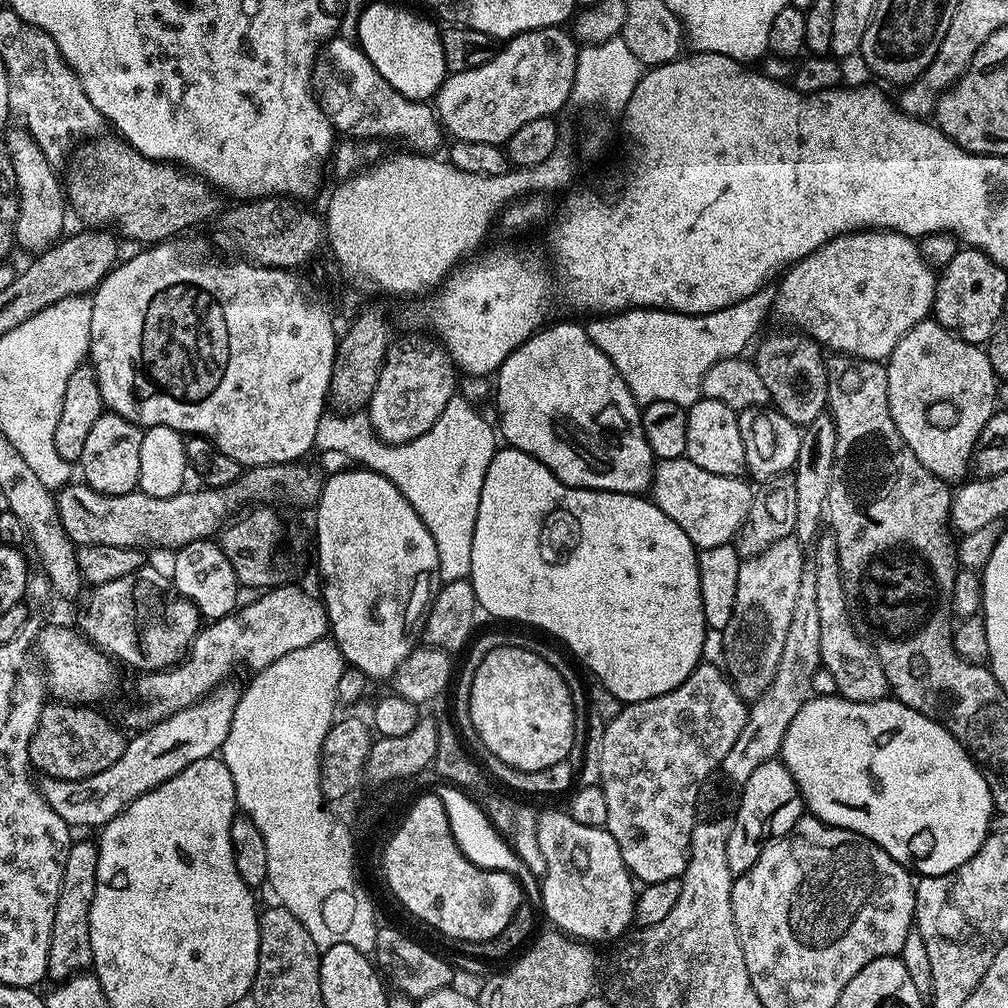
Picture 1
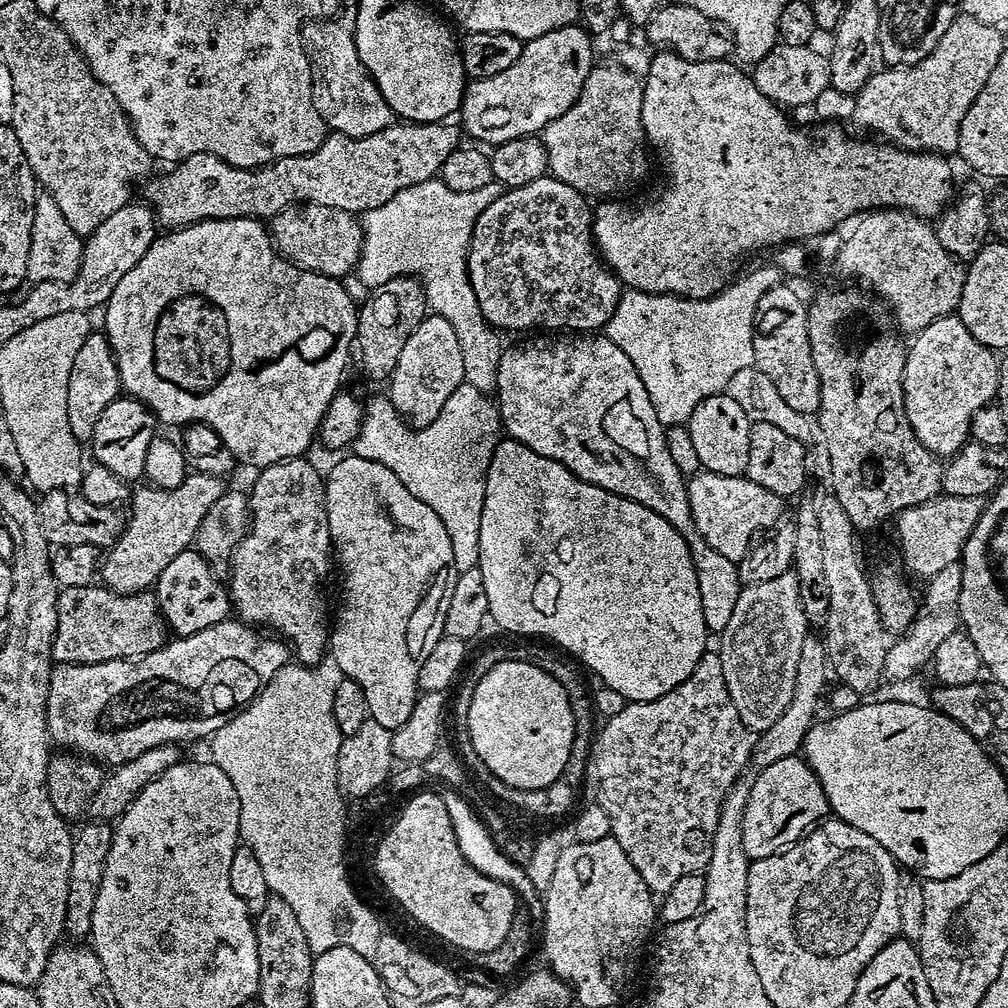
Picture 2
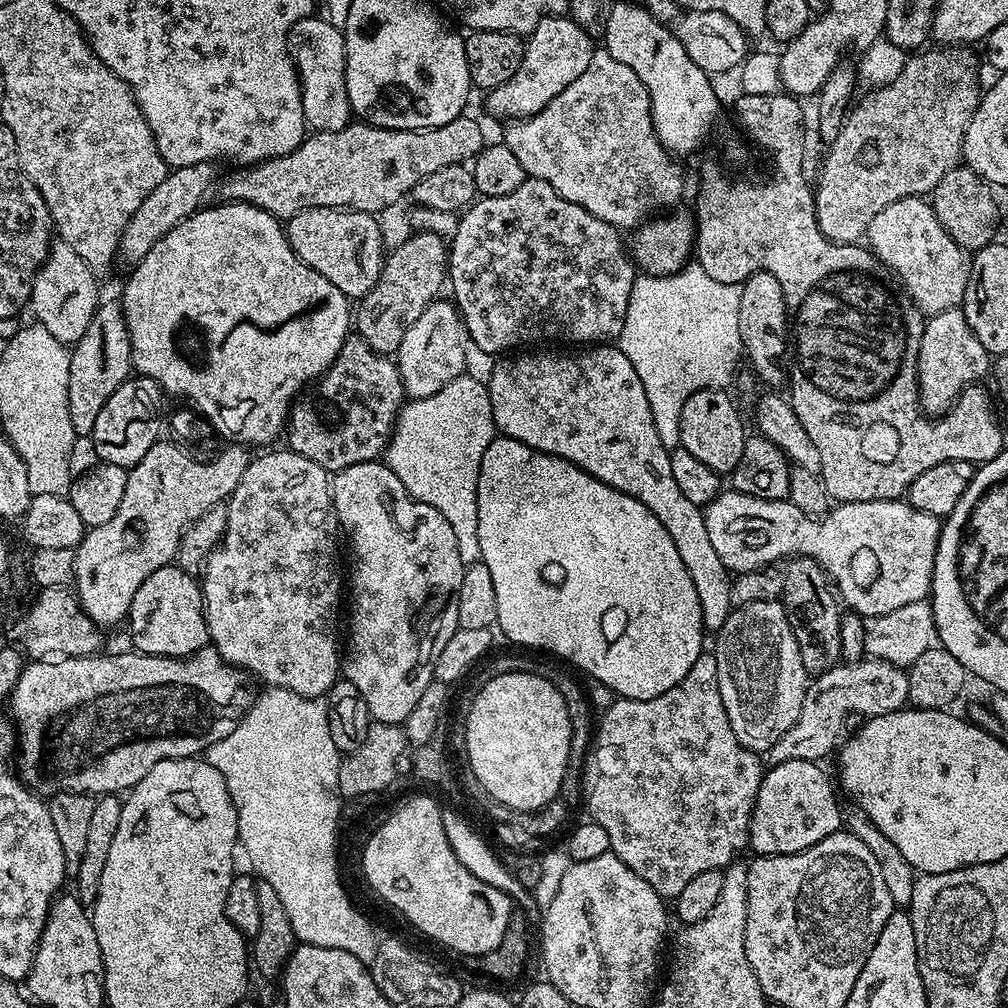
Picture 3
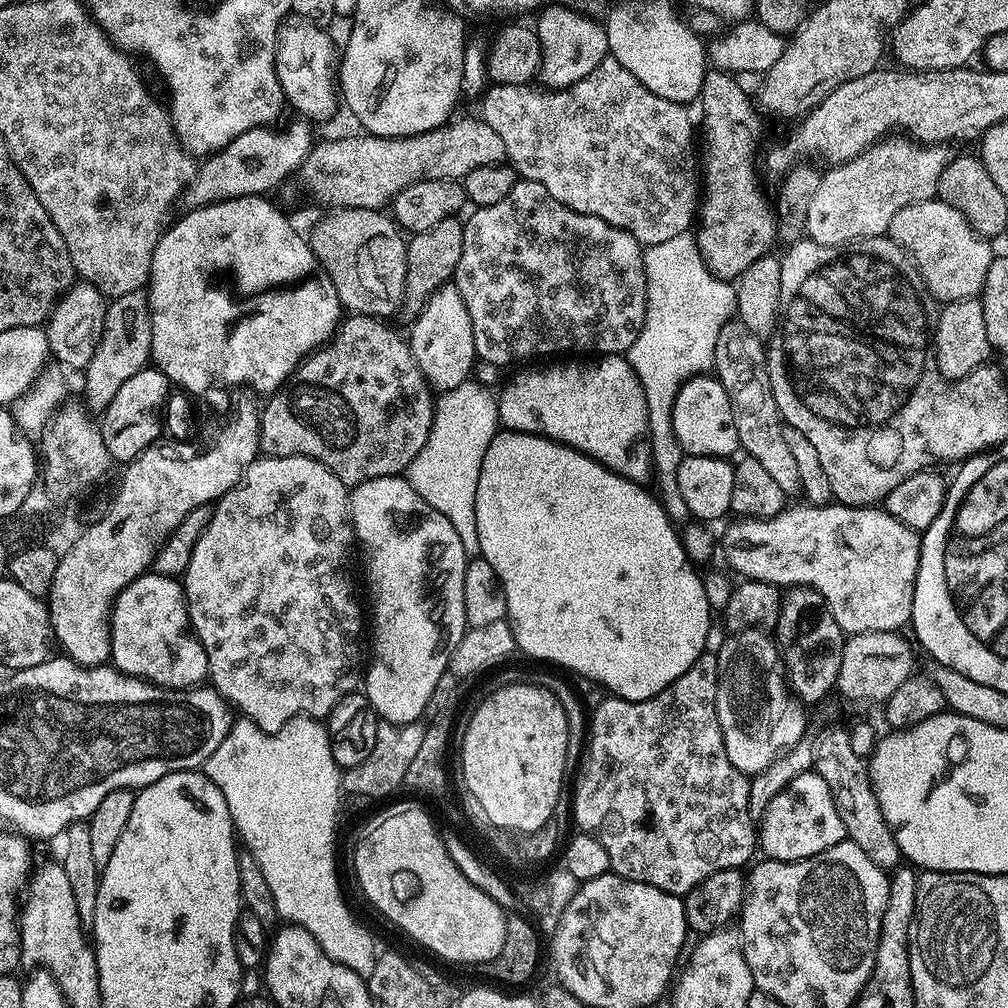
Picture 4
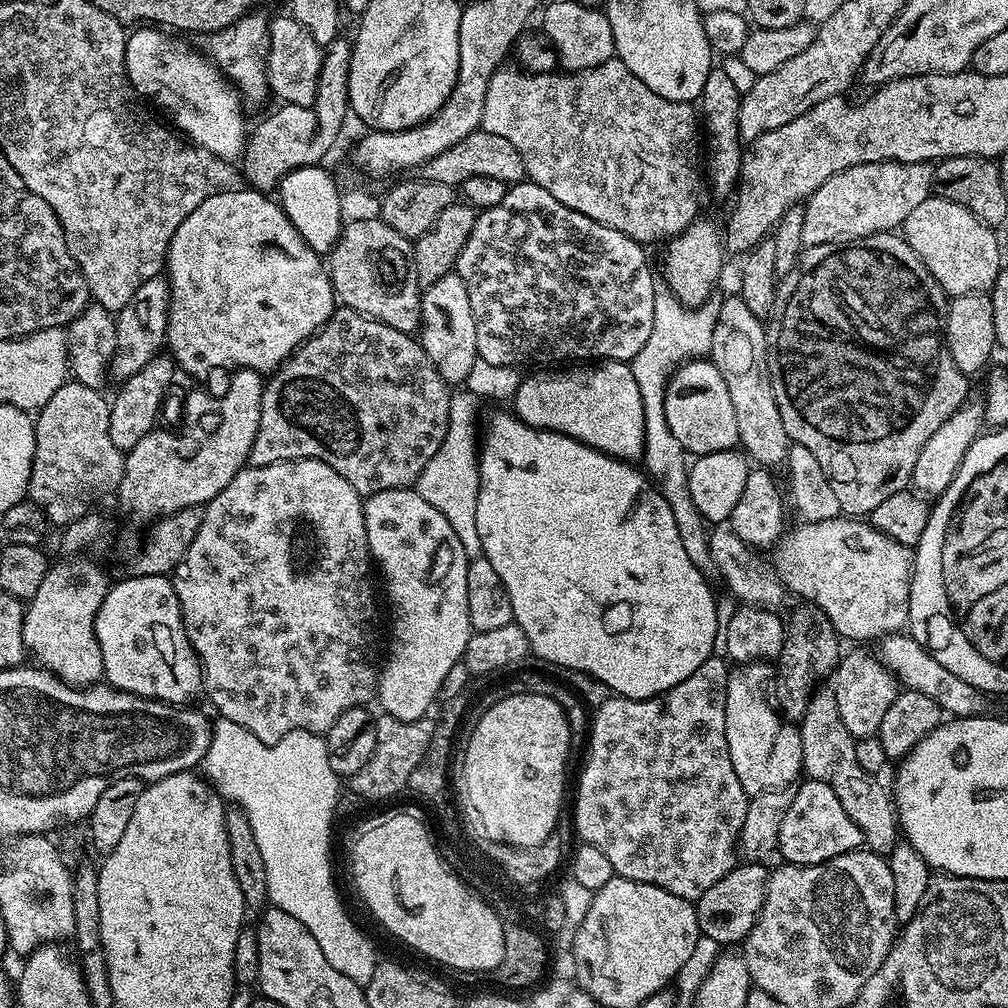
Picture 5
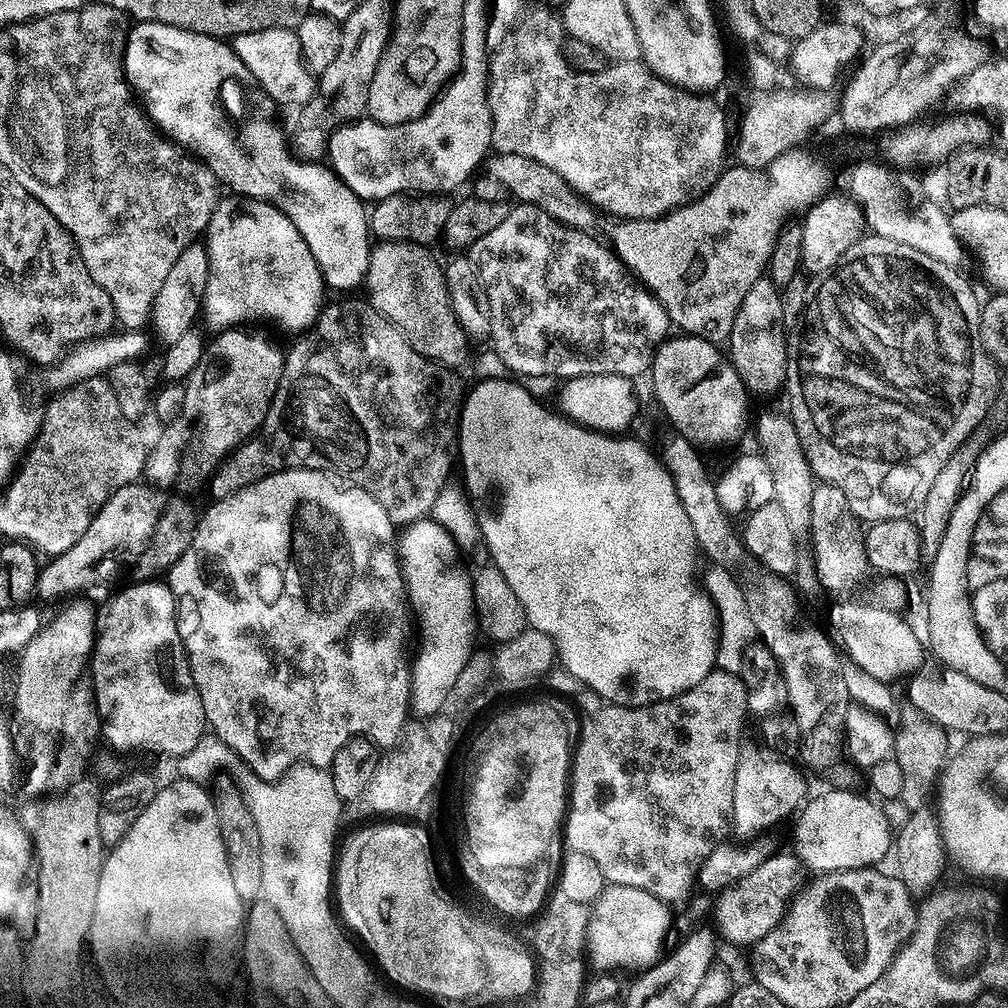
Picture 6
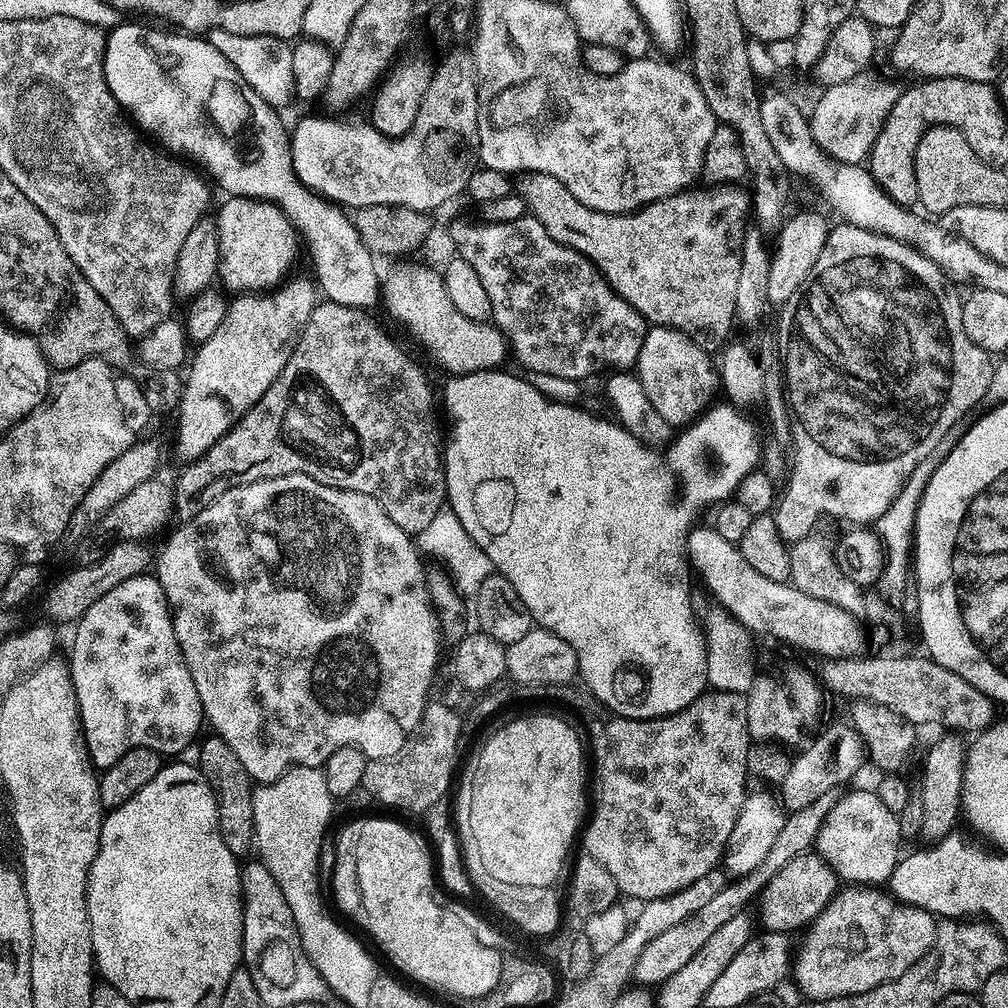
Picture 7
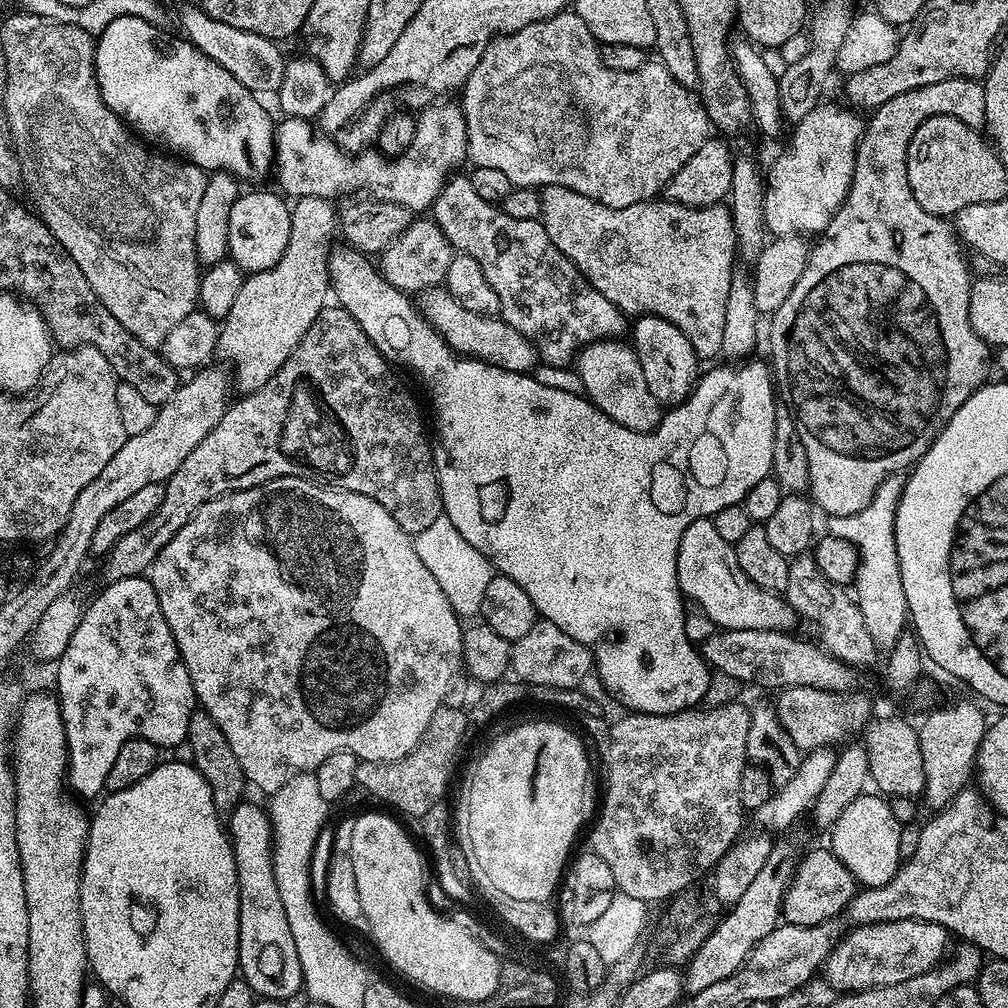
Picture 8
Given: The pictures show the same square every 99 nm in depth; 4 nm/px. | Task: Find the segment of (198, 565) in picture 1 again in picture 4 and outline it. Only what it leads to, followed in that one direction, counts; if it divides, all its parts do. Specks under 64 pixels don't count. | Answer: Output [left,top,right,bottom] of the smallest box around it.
[110,571,208,688]

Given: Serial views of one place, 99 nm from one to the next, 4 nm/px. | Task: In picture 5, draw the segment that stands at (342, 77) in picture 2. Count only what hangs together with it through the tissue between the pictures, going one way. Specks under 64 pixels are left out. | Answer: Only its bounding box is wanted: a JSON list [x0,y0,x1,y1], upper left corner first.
[266,14,325,106]

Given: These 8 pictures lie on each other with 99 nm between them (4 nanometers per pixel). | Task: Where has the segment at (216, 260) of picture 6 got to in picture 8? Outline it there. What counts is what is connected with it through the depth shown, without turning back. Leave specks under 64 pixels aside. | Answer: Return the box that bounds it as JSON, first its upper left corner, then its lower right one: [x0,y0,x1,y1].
[228,191,292,274]

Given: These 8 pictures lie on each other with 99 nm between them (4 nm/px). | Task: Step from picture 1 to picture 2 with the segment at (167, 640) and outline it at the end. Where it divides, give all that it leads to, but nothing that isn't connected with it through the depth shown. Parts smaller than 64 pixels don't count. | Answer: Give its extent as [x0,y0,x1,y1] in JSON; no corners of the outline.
[52,583,170,664]

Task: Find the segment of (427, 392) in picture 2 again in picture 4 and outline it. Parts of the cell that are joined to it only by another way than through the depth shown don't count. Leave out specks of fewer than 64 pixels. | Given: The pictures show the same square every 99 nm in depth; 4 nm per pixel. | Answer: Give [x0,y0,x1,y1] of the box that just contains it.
[406,283,478,393]

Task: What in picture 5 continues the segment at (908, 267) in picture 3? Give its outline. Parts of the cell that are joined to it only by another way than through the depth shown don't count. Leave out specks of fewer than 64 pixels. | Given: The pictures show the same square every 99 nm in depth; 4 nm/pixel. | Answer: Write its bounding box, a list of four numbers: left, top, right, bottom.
[902,194,1000,296]

